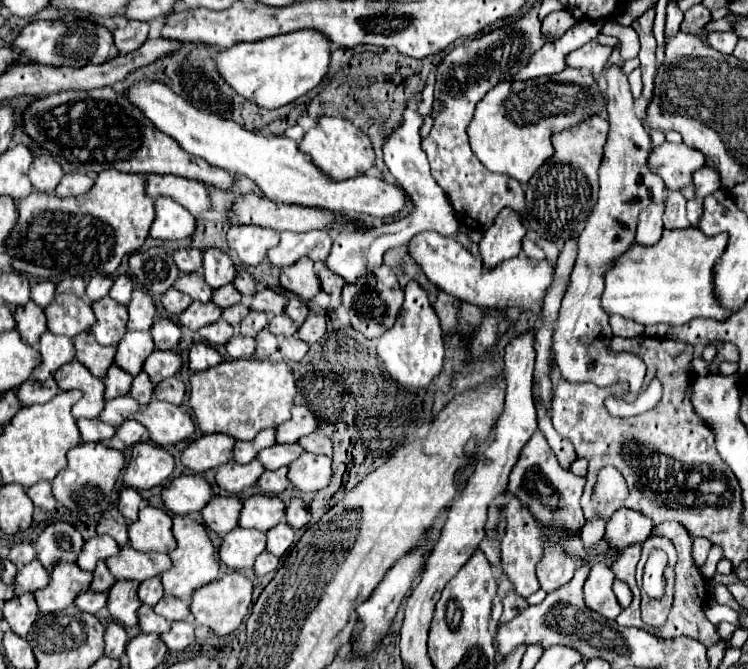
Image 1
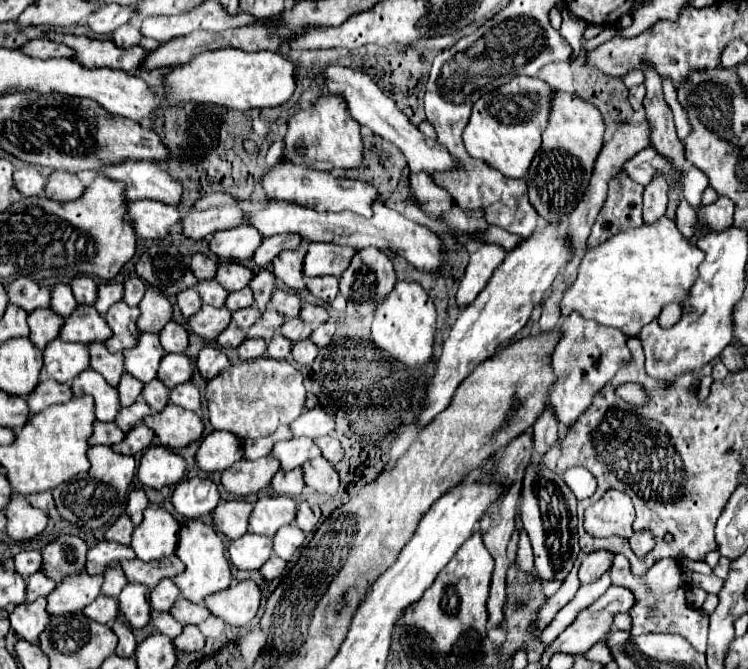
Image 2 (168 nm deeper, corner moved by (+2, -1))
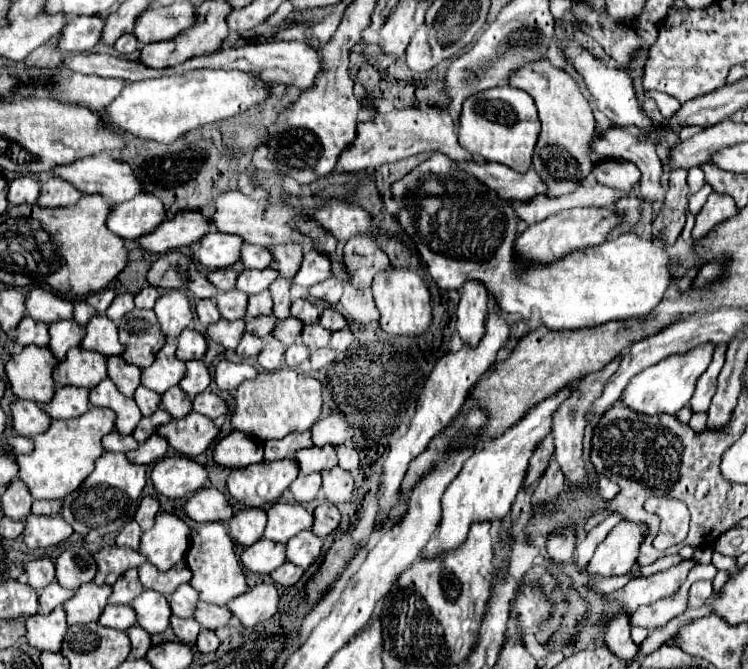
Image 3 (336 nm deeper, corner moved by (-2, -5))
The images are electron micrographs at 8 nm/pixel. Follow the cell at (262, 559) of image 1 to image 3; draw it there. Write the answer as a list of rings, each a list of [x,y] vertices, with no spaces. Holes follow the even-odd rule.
[[[286,561],[286,565],[280,565],[274,573],[270,573],[270,577],[272,577],[278,585],[282,585],[282,587],[296,585],[302,575],[304,575],[304,569],[298,567],[298,565],[294,565],[294,563],[288,563],[288,561]]]

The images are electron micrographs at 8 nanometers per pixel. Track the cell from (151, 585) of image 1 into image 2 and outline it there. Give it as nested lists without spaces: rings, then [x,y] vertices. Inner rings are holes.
[[[170,579],[160,581],[160,583],[150,591],[150,605],[152,605],[152,609],[156,609],[156,611],[168,611],[168,609],[174,605],[174,601],[178,599],[178,595],[180,595],[180,591],[178,591],[178,587],[176,587]]]

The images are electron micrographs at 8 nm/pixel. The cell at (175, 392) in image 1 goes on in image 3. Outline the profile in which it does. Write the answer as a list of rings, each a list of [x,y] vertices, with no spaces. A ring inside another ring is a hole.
[[[204,391],[204,393],[196,395],[194,401],[192,401],[192,407],[194,407],[196,413],[202,413],[202,415],[206,415],[210,419],[216,419],[216,417],[228,413],[226,399],[222,399],[220,395],[216,395],[212,391]]]

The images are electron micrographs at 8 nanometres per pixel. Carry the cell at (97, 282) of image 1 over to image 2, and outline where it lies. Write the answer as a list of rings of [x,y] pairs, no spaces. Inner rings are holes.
[[[110,281],[100,283],[100,285],[98,285],[98,301],[94,303],[96,311],[98,311],[100,315],[104,315],[110,305],[114,305],[116,301],[122,299],[122,291],[124,291],[122,283],[110,283]]]

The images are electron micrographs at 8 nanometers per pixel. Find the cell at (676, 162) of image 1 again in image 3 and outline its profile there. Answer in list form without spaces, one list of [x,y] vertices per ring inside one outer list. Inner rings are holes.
[[[602,159],[592,169],[592,173],[598,183],[620,191],[630,191],[640,181],[640,169],[634,163],[622,159]]]

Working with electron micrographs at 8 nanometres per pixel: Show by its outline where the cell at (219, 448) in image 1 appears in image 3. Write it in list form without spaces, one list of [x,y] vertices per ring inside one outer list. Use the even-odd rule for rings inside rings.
[[[232,431],[214,447],[214,461],[222,467],[240,469],[262,461],[262,441],[242,431]]]

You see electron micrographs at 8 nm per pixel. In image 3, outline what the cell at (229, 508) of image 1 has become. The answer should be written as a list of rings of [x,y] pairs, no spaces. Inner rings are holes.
[[[244,509],[228,521],[230,537],[236,539],[240,545],[248,547],[262,537],[266,529],[266,511],[264,509]]]

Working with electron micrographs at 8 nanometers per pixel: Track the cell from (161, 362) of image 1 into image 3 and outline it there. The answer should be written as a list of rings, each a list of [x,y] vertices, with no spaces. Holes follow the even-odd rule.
[[[188,361],[186,367],[188,367],[188,373],[182,379],[180,387],[186,389],[186,393],[190,397],[196,397],[198,393],[202,393],[202,391],[206,391],[210,387],[212,377],[210,377],[210,371],[204,365],[204,361]]]

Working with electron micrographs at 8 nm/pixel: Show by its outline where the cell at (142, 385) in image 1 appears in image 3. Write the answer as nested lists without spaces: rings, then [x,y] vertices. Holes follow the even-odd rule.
[[[172,387],[172,389],[168,389],[168,391],[162,395],[162,407],[164,407],[174,419],[186,417],[186,415],[192,411],[190,397],[188,397],[180,387]]]

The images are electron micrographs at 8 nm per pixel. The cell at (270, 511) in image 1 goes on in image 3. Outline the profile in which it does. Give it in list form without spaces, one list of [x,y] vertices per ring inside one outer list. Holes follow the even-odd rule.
[[[276,503],[268,509],[268,525],[264,537],[270,541],[286,543],[290,537],[298,535],[304,529],[310,529],[314,523],[314,515],[306,511],[302,505],[294,503]]]

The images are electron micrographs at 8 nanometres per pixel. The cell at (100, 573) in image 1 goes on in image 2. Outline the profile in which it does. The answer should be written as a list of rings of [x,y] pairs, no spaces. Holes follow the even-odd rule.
[[[118,563],[108,565],[106,573],[104,573],[104,585],[102,585],[102,595],[106,597],[118,597],[118,593],[122,591],[122,587],[128,583],[122,567]]]

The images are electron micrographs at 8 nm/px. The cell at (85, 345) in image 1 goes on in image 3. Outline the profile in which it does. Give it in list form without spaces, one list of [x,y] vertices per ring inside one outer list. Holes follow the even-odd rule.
[[[108,357],[108,377],[126,397],[134,397],[134,391],[140,387],[140,375],[142,369],[138,365],[128,365],[122,357]]]

